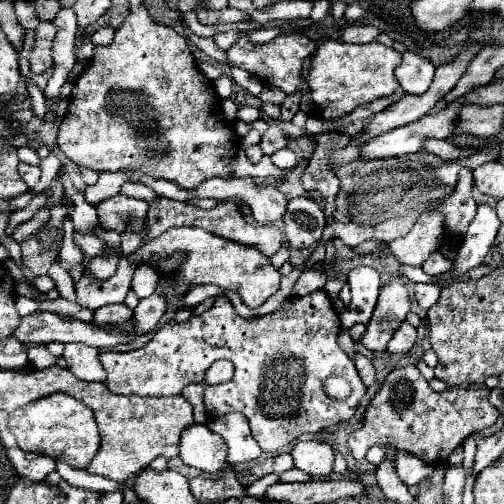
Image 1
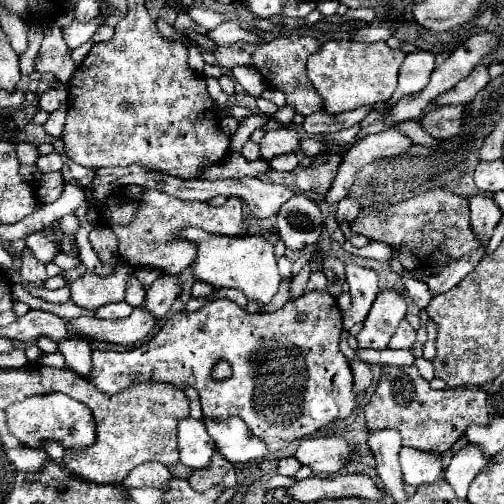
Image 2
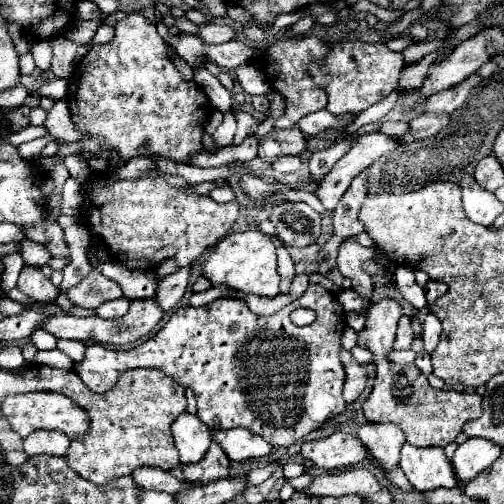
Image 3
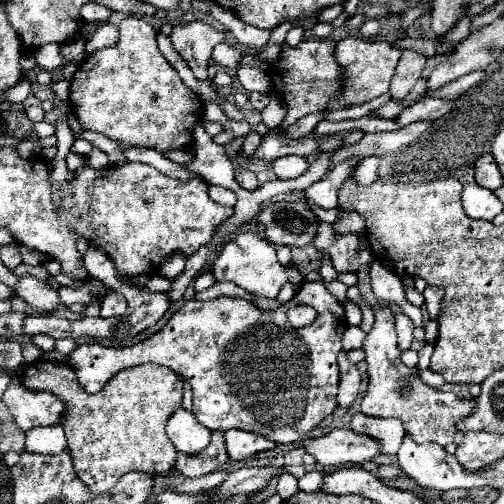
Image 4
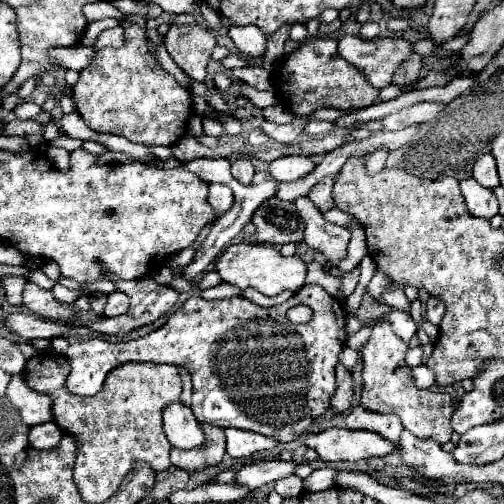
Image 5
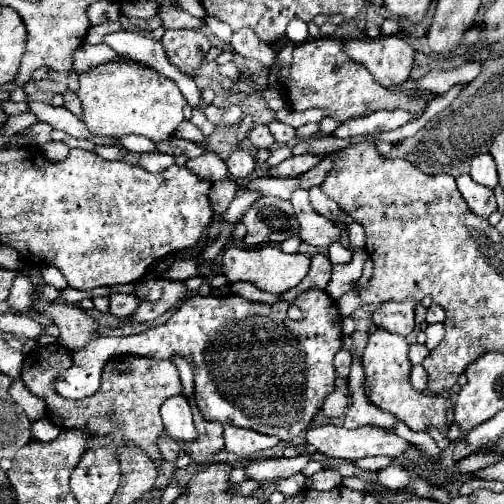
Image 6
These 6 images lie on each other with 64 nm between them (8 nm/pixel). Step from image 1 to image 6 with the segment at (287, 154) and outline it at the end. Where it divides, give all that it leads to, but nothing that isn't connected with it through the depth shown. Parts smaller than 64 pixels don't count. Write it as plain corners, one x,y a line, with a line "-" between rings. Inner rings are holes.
302,154
302,156
290,156
286,158
284,162
280,162
278,166
270,168
272,176
288,176
288,178
294,178
294,176
300,176
304,174
306,170
318,166
322,160
322,156
316,156
316,154

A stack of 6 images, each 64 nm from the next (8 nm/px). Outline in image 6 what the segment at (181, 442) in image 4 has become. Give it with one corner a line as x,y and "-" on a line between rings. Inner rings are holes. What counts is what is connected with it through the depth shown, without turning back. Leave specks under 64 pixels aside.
174,396
168,398
162,404
162,420
164,420
164,428
168,430
168,434
174,440
196,440
196,428
192,424
192,410
188,406
186,396

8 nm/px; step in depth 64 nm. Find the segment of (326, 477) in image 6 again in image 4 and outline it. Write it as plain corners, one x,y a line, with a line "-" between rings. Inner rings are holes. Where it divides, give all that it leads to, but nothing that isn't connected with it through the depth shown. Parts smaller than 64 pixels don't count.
312,470
304,478
298,480
298,488
304,490
304,492
318,492
320,490
320,484
324,482
324,476
326,474
328,472
324,472
324,470

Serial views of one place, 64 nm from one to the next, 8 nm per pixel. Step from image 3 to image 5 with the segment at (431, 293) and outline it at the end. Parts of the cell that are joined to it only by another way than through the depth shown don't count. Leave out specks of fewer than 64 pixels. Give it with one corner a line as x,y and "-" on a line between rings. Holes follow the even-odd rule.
430,296
428,304
426,304
426,320
430,324
436,324
438,326
442,322
442,318
444,318
444,304
438,298

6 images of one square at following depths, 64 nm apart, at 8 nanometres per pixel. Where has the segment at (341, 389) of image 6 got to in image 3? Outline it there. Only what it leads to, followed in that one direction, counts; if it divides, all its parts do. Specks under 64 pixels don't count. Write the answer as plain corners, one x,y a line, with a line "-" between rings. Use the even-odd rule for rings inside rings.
348,350
340,352
340,360
344,364
344,372
346,372
346,380
344,380
344,400
356,402
356,398
362,394
364,386
366,386
366,370
362,364
358,364
352,354

